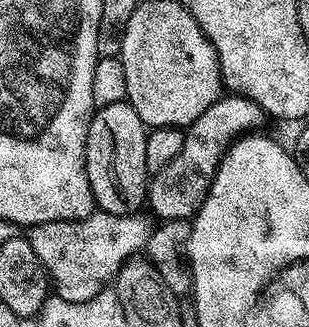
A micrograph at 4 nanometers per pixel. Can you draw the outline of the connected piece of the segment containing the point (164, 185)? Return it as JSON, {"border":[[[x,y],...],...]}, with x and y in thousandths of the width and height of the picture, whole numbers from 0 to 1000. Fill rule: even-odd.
{"border":[[[712,294],[676,330],[663,330],[663,343],[650,343],[650,355],[638,355],[638,367],[592,398],[599,440],[586,440],[586,465],[573,465],[570,483],[537,514],[521,514],[521,526],[485,535],[472,627],[482,642],[489,630],[505,670],[534,679],[628,670],[748,437],[803,404],[835,401],[851,370],[858,352],[848,330],[803,300]]]}

